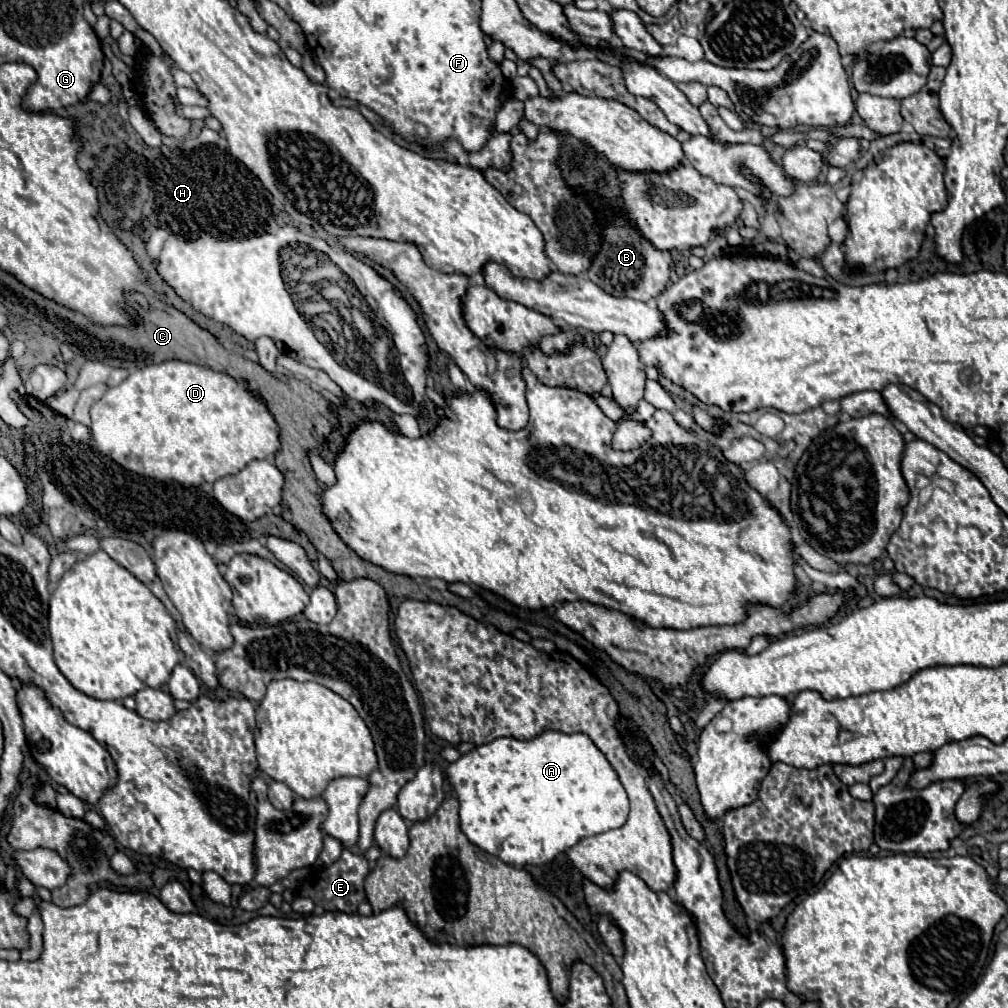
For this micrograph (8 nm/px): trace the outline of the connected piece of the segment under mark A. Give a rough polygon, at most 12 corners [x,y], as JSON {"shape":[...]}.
{"shape":[[583,733],[499,737],[449,763],[461,831],[511,865],[621,827]]}

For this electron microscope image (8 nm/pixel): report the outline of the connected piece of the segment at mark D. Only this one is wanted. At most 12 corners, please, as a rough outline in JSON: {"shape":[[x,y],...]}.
{"shape":[[147,365],[91,407],[99,451],[187,487],[279,451],[243,381]]}

